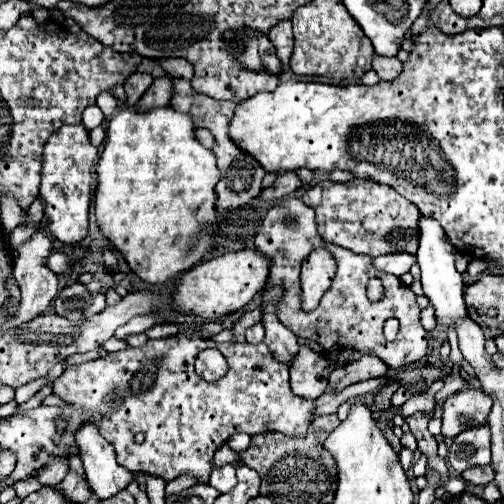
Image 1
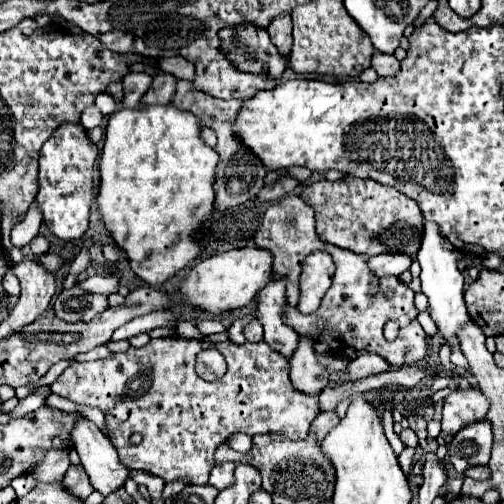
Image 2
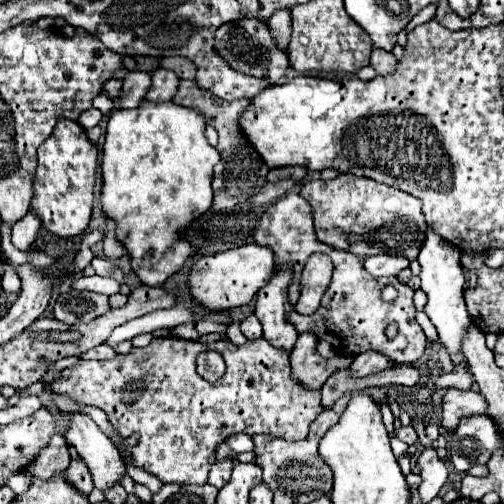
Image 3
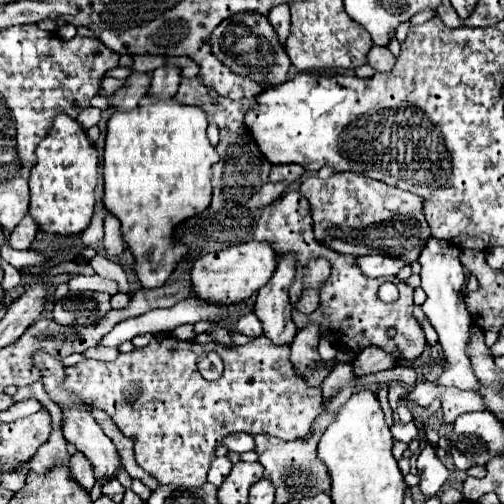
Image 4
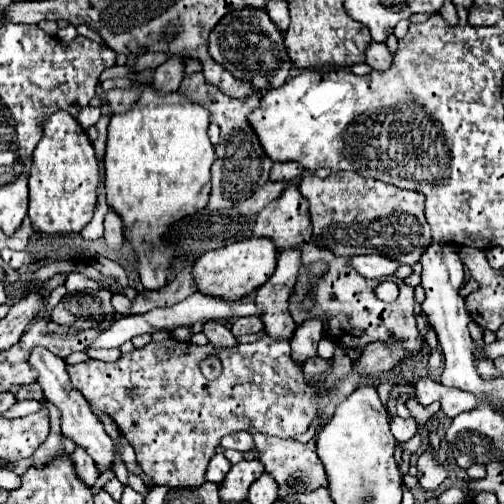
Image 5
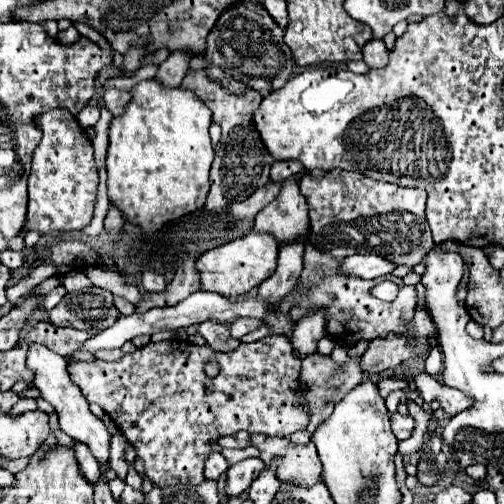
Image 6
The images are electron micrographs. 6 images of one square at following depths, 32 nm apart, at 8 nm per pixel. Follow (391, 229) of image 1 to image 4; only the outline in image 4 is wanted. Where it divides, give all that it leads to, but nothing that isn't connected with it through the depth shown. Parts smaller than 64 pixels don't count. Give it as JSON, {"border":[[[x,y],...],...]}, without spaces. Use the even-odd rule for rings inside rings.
{"border":[[[336,172],[326,180],[318,176],[304,178],[300,194],[310,202],[316,242],[338,254],[382,254],[412,264],[430,240],[430,226],[422,212],[424,200],[396,186],[364,178],[356,172]]]}

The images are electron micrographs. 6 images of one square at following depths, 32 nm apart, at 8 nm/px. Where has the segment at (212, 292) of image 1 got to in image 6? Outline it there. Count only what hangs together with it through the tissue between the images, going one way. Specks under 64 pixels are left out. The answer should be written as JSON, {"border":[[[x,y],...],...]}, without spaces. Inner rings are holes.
{"border":[[[250,230],[248,234],[232,242],[226,242],[204,252],[196,264],[200,268],[200,280],[204,290],[220,292],[226,298],[238,298],[244,292],[250,292],[252,288],[260,286],[260,282],[266,280],[268,276],[272,276],[272,272],[276,270],[276,258],[278,258],[276,238],[268,232]]]}

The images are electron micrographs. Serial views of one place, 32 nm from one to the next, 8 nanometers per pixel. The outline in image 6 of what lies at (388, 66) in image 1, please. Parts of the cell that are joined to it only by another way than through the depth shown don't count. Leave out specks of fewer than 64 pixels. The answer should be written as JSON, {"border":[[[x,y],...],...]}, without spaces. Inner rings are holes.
{"border":[[[372,38],[368,44],[364,44],[364,48],[362,48],[362,60],[370,68],[382,68],[388,62],[388,50],[386,50],[384,42]]]}

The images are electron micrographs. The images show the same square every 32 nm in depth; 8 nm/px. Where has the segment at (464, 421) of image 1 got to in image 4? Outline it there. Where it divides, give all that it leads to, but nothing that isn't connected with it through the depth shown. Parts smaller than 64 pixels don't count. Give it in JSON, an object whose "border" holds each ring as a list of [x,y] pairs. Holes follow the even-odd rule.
{"border":[[[446,388],[446,396],[440,398],[442,402],[442,414],[444,420],[448,424],[452,424],[452,420],[456,420],[456,416],[464,414],[464,412],[474,412],[484,408],[484,400],[482,396],[476,396],[476,392],[464,392],[464,390],[456,390],[456,388]]]}

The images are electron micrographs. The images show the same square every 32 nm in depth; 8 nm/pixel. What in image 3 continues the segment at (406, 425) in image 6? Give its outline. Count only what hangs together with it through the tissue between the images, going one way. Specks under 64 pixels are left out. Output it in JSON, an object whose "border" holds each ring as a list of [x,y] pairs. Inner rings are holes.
{"border":[[[408,424],[408,426],[400,426],[400,428],[394,428],[394,436],[396,436],[398,440],[406,442],[406,444],[414,444],[414,442],[418,442],[418,434],[416,434],[416,430],[412,428],[412,424]]]}

